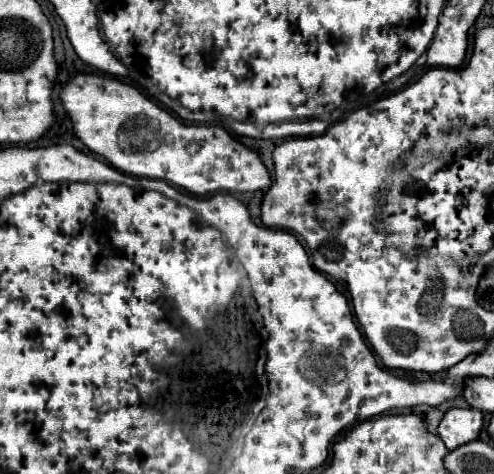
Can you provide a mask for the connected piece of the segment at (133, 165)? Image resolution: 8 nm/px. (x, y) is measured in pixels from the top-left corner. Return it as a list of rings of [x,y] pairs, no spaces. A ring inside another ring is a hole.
[[[75,74],[59,90],[59,100],[73,122],[75,136],[93,152],[121,172],[165,180],[173,186],[183,188],[195,196],[207,196],[215,192],[255,192],[269,188],[269,172],[263,162],[249,148],[233,140],[221,126],[206,124],[185,124],[172,113],[163,110],[159,104],[149,100],[139,88],[123,84],[113,76],[101,74]]]

